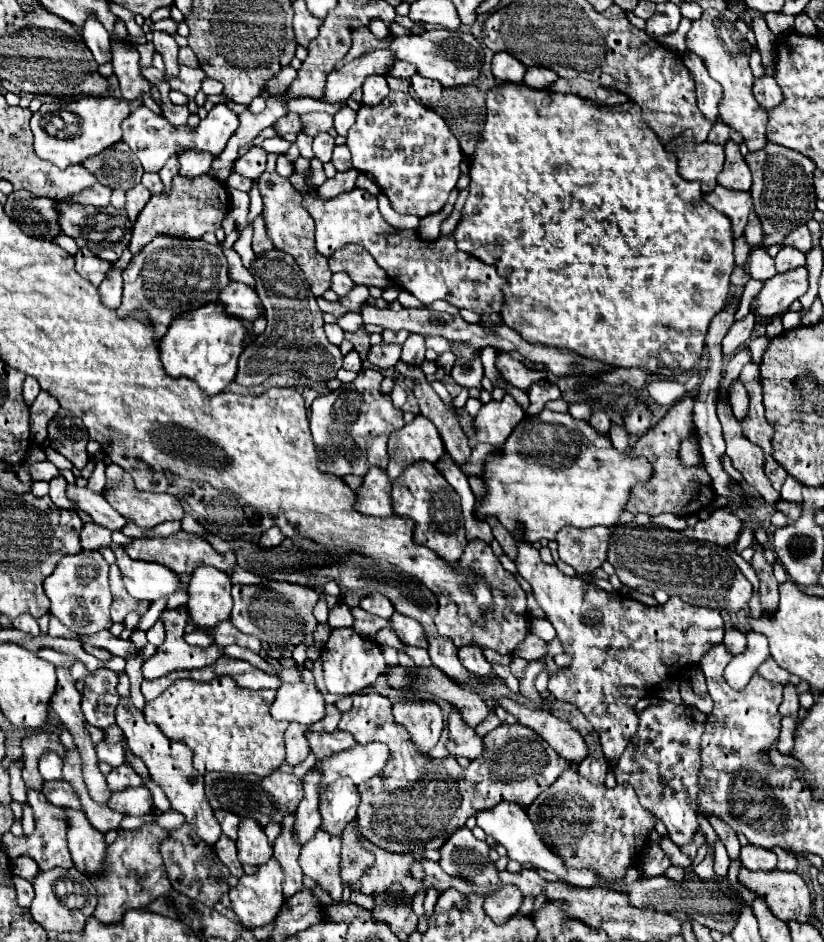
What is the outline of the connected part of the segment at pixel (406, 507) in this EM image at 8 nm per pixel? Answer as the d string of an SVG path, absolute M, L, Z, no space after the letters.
M416 462L404 470L392 484L392 510L400 518L414 520L414 540L430 548L448 564L456 564L468 544L464 536L464 518L460 512L460 498L454 488L440 476L434 464Z

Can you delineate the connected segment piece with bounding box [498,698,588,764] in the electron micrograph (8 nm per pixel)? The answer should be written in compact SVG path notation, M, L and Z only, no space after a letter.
M500 698L498 704L504 706L510 714L514 714L520 724L536 730L568 762L580 764L588 756L588 746L586 746L584 738L568 722L564 722L548 712L524 708L510 698Z

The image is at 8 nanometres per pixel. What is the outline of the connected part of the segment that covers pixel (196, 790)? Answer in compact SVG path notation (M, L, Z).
M120 700L116 710L116 724L124 730L126 744L130 746L132 754L142 758L146 762L150 778L164 790L166 798L170 800L172 810L186 816L186 822L192 826L192 830L210 846L214 848L216 840L222 836L220 824L208 804L208 798L204 794L204 776L198 774L192 768L192 750L186 744L172 742L158 730L156 724L148 724L140 710L132 706L130 700Z

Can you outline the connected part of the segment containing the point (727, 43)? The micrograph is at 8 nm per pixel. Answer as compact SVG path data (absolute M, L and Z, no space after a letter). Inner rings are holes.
M728 8L724 12L718 10L706 10L700 20L692 22L690 32L686 34L686 50L698 54L704 62L708 72L714 76L716 82L722 86L722 104L720 104L720 120L732 130L740 132L744 136L744 144L748 146L750 152L756 152L768 144L766 138L766 122L768 122L768 112L756 104L756 98L752 94L752 84L754 76L748 66L748 58L752 52L752 46L746 42L746 22L730 12Z

